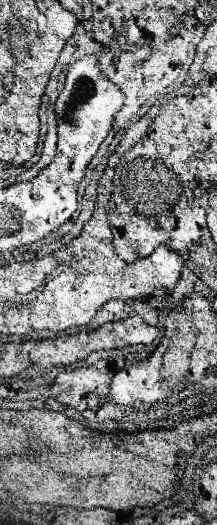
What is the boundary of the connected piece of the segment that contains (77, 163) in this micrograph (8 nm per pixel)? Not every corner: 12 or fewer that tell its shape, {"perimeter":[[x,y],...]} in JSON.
{"perimeter":[[95,55],[67,73],[59,143],[41,177],[69,179],[97,155],[123,91]]}

